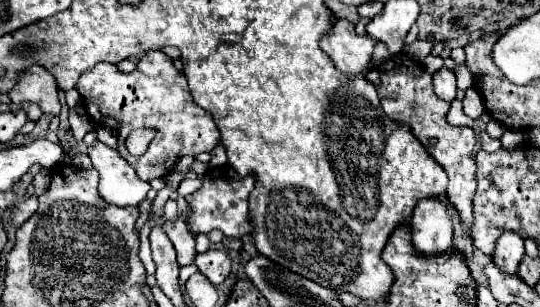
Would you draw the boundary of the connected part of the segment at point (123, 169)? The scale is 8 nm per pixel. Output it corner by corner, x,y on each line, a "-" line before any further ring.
103,142
89,148
95,170
99,172
99,194
115,206
137,206
149,192
149,182
143,182
135,170

